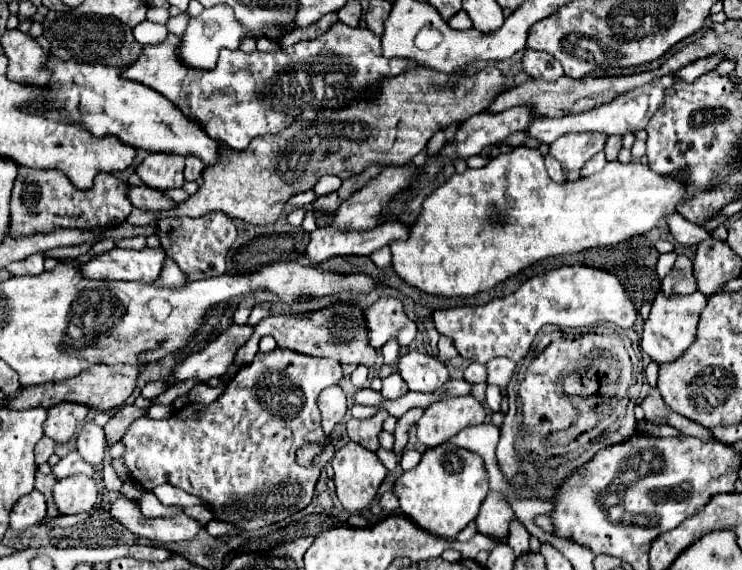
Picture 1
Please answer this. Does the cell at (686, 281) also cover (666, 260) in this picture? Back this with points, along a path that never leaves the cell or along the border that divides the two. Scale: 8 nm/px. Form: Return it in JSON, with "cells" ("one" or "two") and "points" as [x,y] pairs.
{"cells":"two","points":[[660,282],[670,273],[670,270],[672,270],[672,268],[674,267],[676,254]]}

